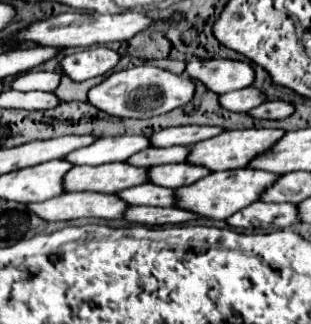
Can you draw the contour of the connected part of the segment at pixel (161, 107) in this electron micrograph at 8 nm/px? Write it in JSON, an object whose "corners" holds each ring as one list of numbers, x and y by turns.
{"corners":[[142,65,142,67,124,69,124,71,114,71,100,85,90,89,88,101,94,107,98,107,98,109,102,109,114,117,146,119,146,117,162,115,162,113,168,113,176,107,186,105,194,97,194,91,196,91,196,85,186,75,174,75,166,69]]}

